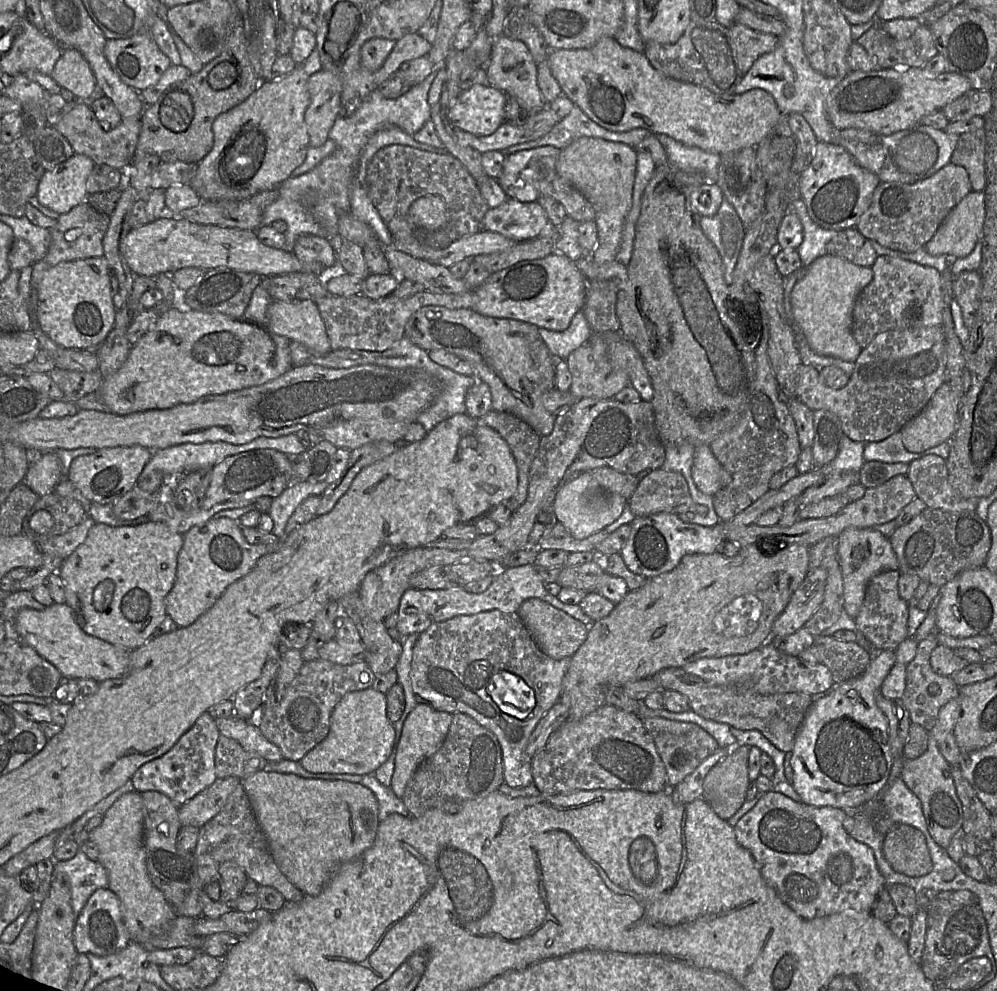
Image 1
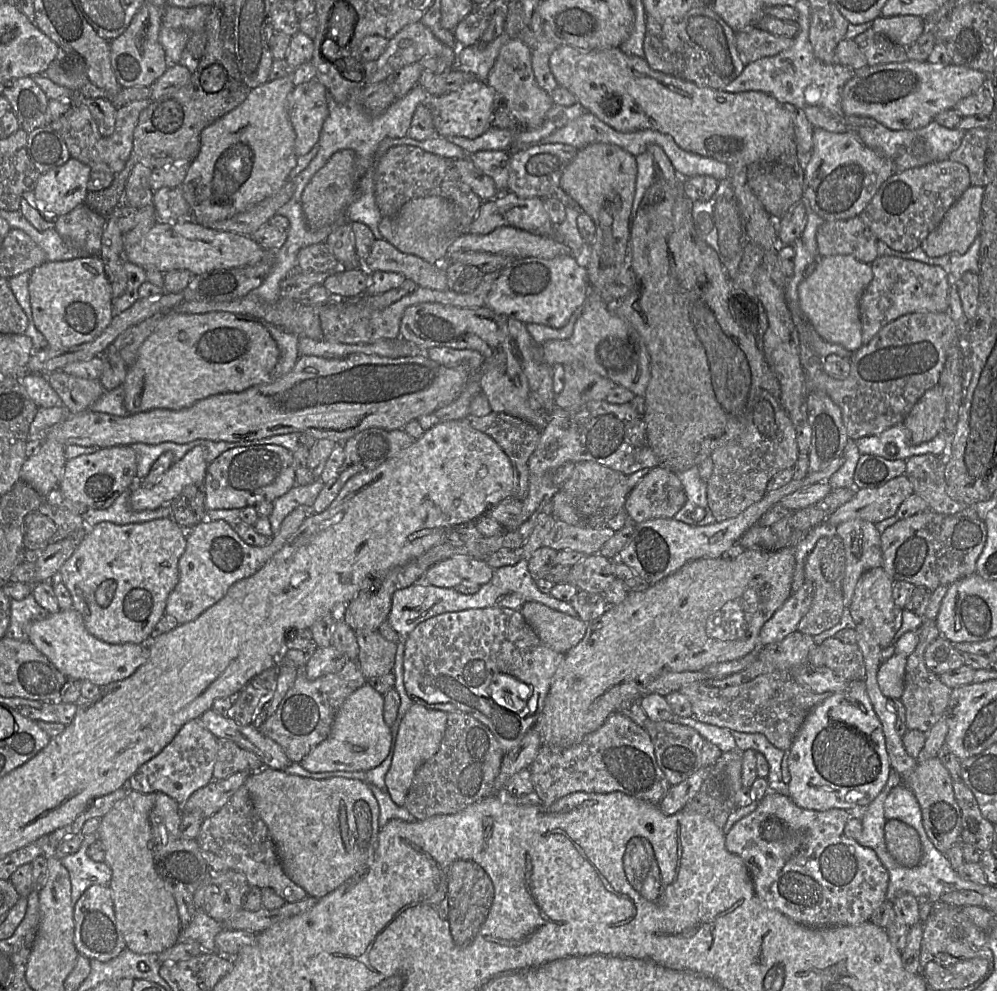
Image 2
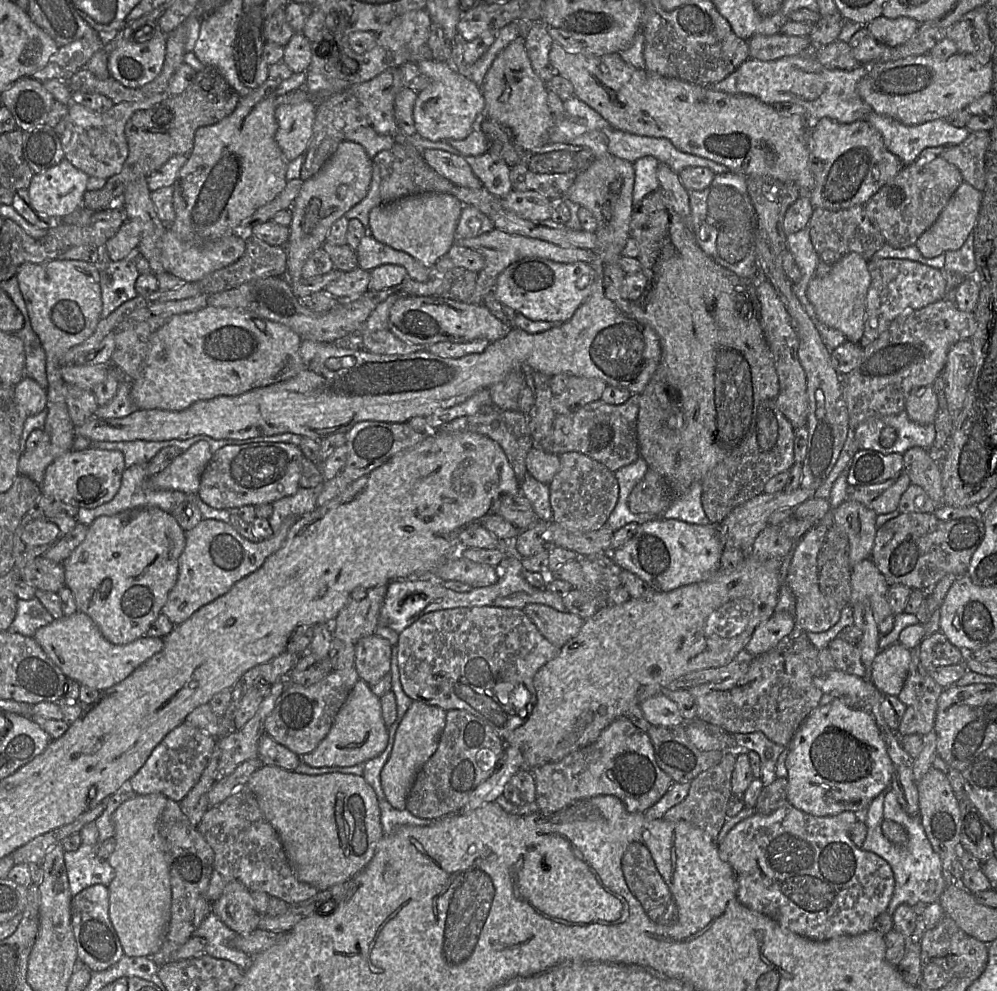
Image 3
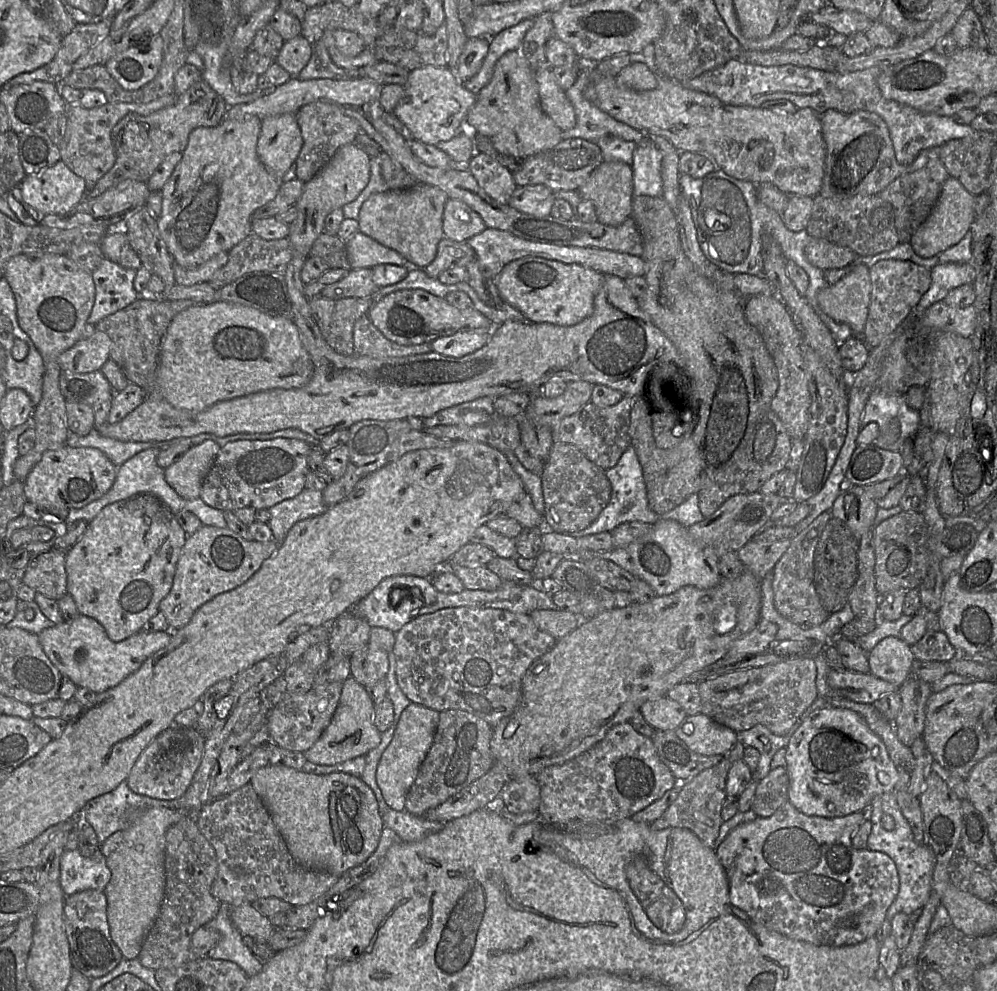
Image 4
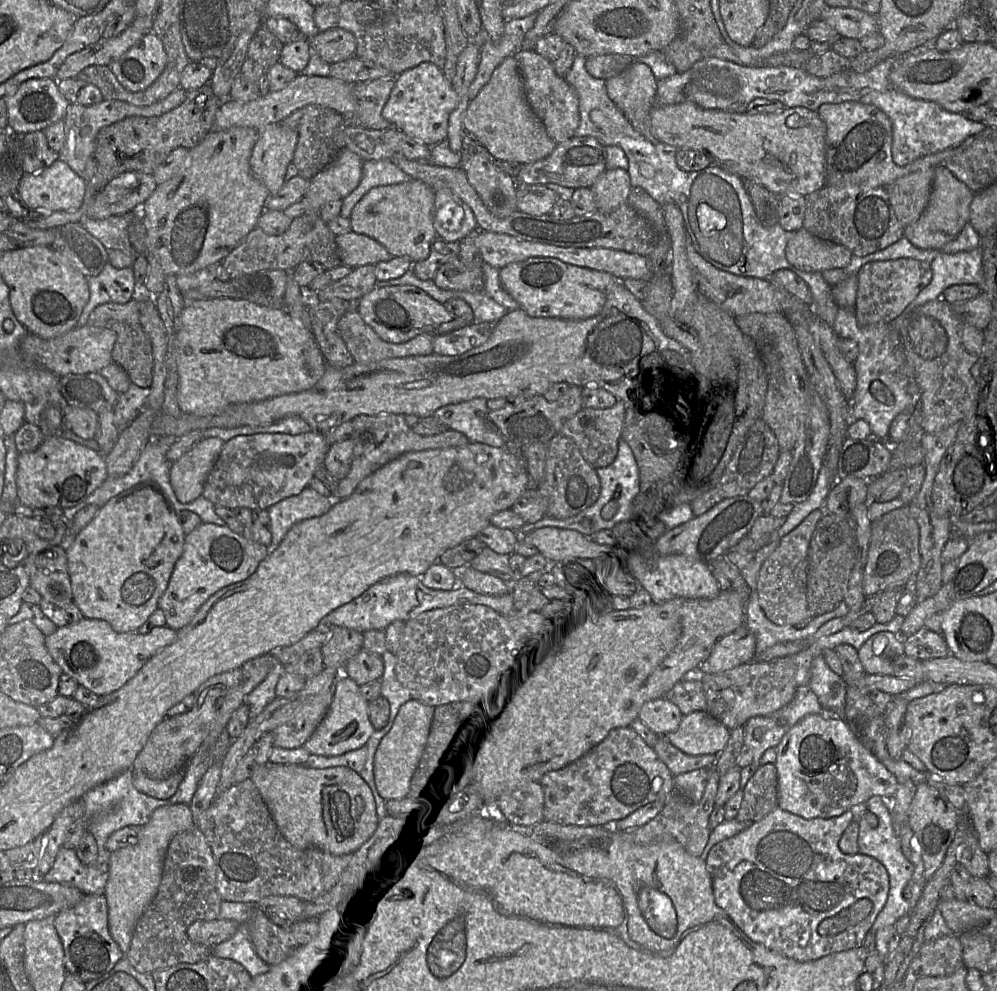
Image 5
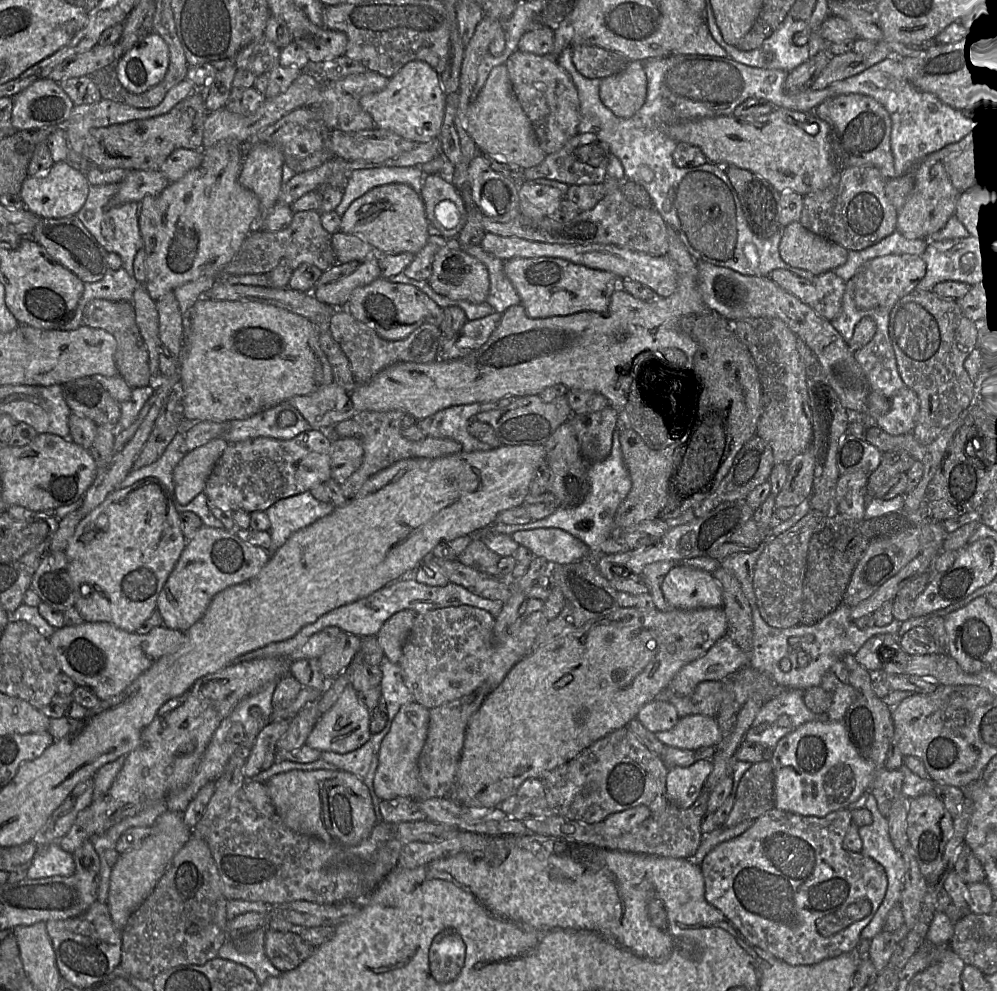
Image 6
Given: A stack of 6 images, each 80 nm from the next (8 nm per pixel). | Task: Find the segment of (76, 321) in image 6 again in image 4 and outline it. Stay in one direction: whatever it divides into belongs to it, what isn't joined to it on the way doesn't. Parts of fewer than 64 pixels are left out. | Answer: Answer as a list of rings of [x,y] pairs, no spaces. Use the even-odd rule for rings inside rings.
[[[104,257],[92,272],[95,301],[88,318],[88,327],[94,327],[104,317],[126,307],[138,298],[134,289],[136,270],[126,268]]]

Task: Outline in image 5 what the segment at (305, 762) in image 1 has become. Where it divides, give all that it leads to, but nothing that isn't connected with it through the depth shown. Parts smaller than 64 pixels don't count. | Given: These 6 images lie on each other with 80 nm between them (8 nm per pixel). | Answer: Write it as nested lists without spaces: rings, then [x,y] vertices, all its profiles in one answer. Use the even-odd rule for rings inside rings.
[[[341,675],[333,687],[333,700],[319,726],[304,744],[304,748],[311,755],[339,756],[352,750],[363,747],[371,737],[375,729],[369,719],[369,702],[363,697],[360,686],[354,680],[346,675]]]

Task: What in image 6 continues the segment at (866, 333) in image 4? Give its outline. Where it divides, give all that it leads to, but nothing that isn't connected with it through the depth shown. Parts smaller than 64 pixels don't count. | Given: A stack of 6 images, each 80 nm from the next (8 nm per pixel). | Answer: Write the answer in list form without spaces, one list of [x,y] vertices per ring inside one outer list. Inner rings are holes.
[[[888,255],[870,260],[852,278],[855,304],[861,310],[892,309],[901,298],[917,288],[926,272],[926,263],[920,255]]]

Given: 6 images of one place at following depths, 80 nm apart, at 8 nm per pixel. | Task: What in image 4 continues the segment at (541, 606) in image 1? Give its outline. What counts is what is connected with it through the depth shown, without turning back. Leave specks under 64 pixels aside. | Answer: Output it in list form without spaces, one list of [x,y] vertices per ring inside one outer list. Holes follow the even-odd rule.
[[[534,610],[529,615],[540,630],[556,640],[568,635],[581,623],[580,617],[563,610]]]

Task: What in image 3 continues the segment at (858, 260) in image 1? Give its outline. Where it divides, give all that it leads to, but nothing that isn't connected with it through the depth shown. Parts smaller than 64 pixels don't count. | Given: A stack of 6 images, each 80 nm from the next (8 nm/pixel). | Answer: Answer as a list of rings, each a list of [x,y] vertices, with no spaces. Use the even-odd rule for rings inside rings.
[[[862,205],[838,211],[814,208],[807,229],[811,243],[818,254],[825,250],[832,250],[840,255],[857,253],[866,261],[870,261],[874,253],[886,243]]]

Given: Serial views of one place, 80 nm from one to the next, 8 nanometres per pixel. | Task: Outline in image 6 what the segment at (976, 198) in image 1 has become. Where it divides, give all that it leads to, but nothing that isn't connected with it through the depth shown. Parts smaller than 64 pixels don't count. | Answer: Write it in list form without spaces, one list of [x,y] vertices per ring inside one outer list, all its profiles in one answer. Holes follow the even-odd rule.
[[[923,160],[913,171],[914,186],[905,205],[898,211],[897,231],[907,239],[928,239],[942,229],[955,214],[960,196],[953,186],[942,161],[923,164]]]

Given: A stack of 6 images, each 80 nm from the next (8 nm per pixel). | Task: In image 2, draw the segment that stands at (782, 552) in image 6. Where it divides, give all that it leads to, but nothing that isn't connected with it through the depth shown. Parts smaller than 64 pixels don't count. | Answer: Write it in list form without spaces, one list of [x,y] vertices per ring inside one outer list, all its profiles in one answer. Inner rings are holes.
[[[820,538],[805,562],[806,581],[814,585],[814,598],[809,611],[799,622],[797,631],[816,636],[837,625],[843,613],[842,589],[825,579],[821,571],[821,557],[829,538]]]

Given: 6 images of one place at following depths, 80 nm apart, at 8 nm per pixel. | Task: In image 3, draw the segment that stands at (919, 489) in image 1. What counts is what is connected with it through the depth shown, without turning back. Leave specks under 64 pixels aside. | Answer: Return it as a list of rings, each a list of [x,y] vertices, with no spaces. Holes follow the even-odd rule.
[[[915,446],[902,454],[902,457],[903,472],[908,475],[911,484],[923,488],[937,507],[945,505],[941,468],[929,456],[928,449]]]

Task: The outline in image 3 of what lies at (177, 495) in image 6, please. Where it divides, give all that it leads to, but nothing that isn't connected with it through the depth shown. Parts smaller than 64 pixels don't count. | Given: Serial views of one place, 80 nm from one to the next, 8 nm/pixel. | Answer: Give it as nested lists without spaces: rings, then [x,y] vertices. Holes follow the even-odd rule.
[[[199,441],[175,458],[164,470],[150,477],[146,486],[154,490],[198,494],[201,476],[213,457],[209,443]]]

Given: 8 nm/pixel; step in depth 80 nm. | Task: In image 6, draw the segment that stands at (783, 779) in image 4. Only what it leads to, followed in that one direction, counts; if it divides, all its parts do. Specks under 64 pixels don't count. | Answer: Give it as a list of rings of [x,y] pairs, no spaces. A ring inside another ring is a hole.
[[[771,761],[753,763],[741,777],[735,803],[722,825],[731,828],[746,820],[756,820],[775,808],[774,770]]]

